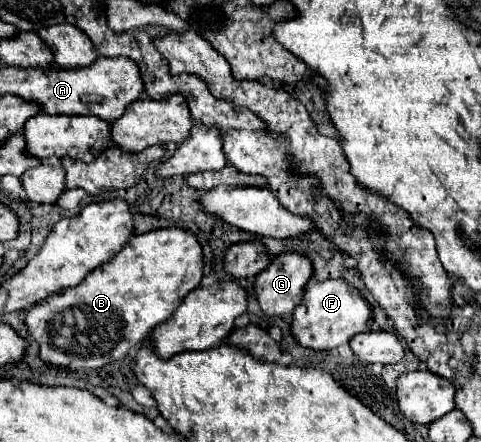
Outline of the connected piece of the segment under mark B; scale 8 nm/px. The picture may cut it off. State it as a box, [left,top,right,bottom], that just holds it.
[32,228,202,372]

